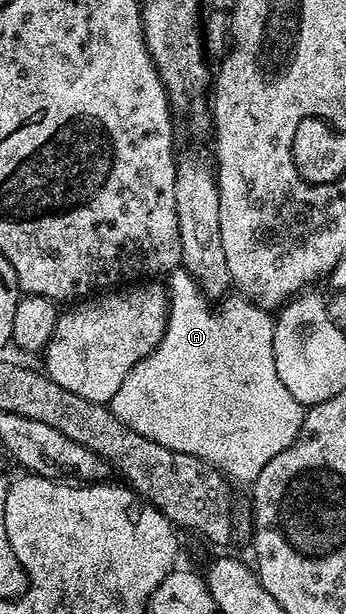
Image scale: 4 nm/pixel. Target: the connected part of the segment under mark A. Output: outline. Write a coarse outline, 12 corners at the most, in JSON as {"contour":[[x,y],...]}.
{"contour":[[172,291],[110,399],[128,429],[253,484],[305,415],[275,316]]}

